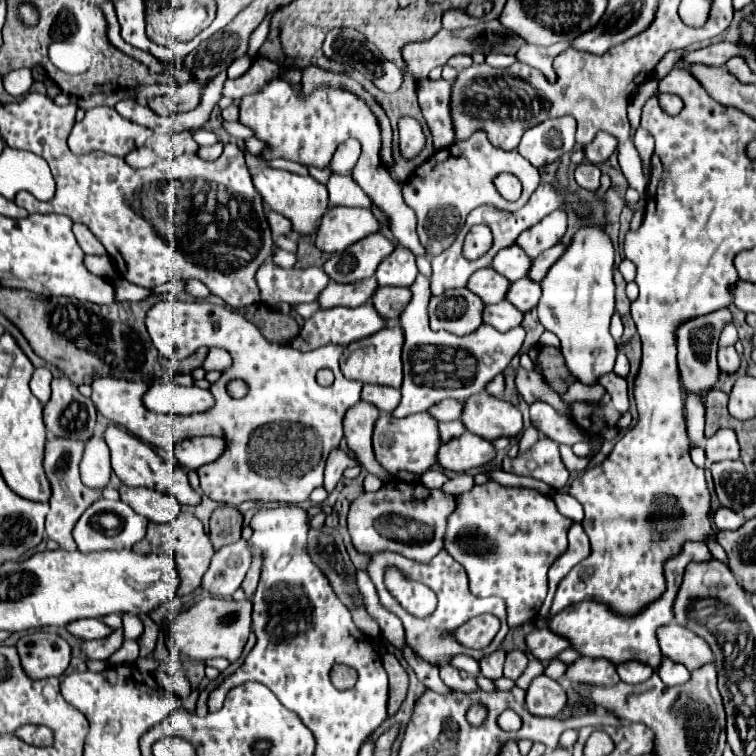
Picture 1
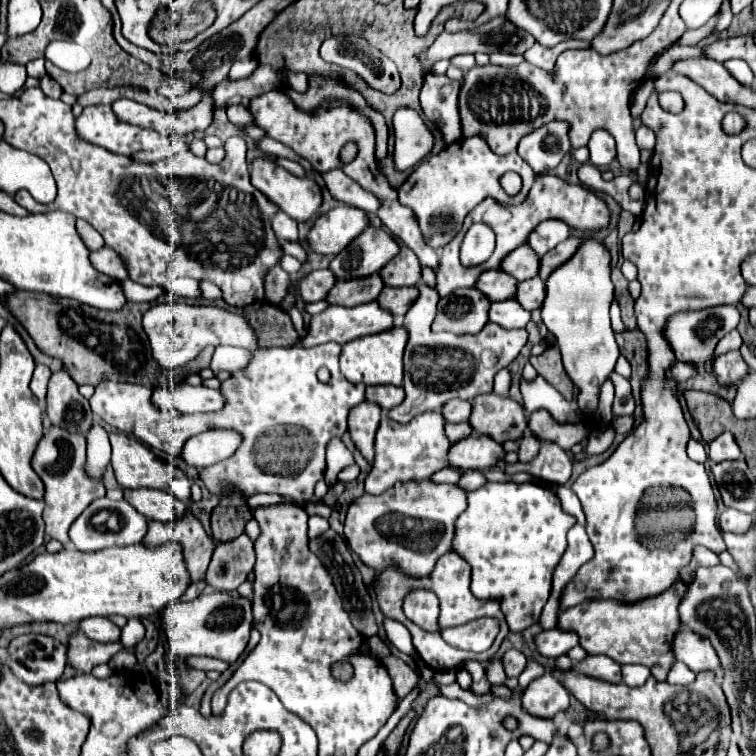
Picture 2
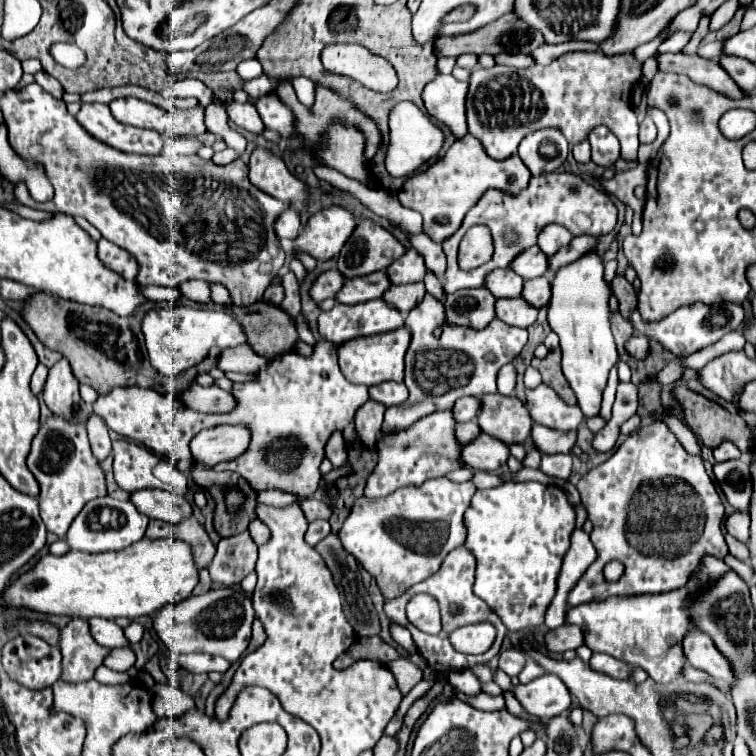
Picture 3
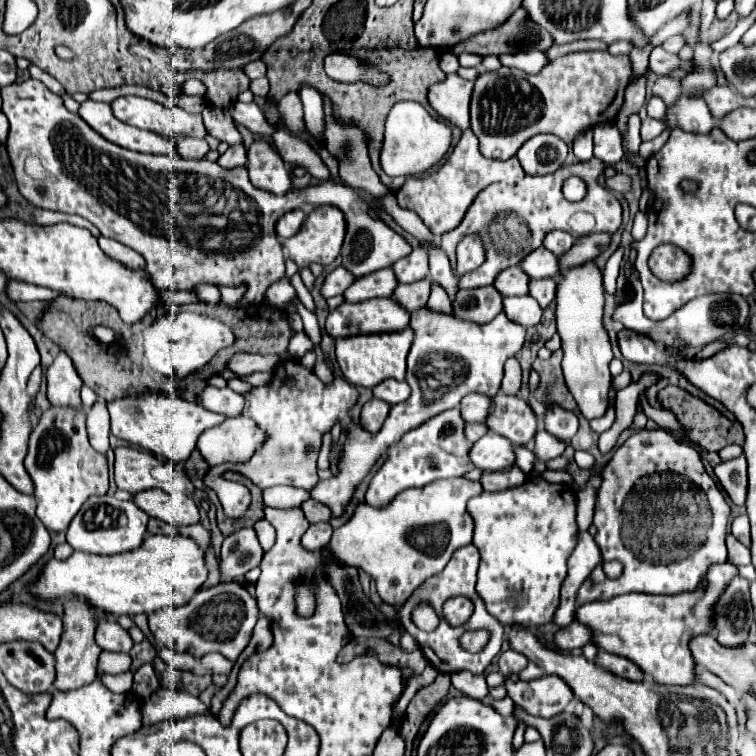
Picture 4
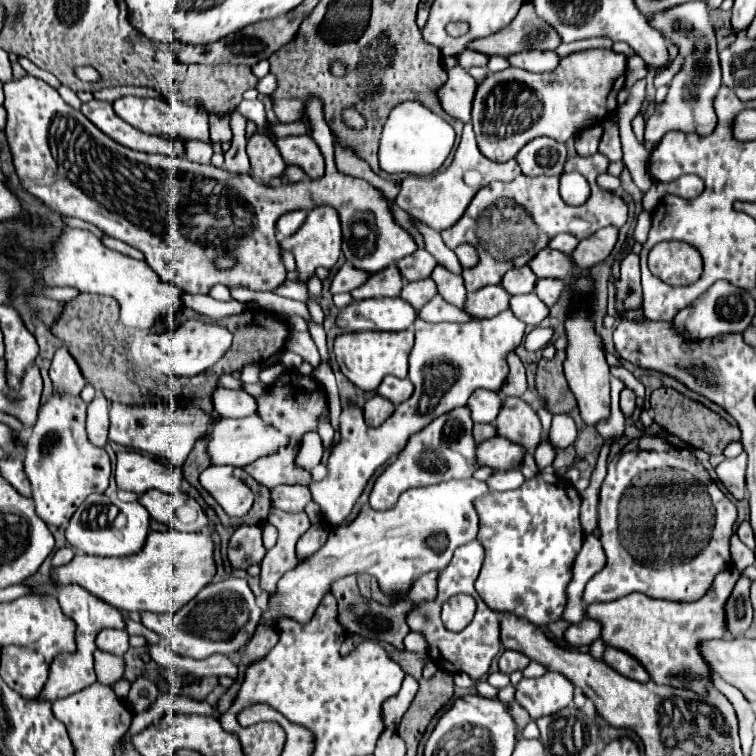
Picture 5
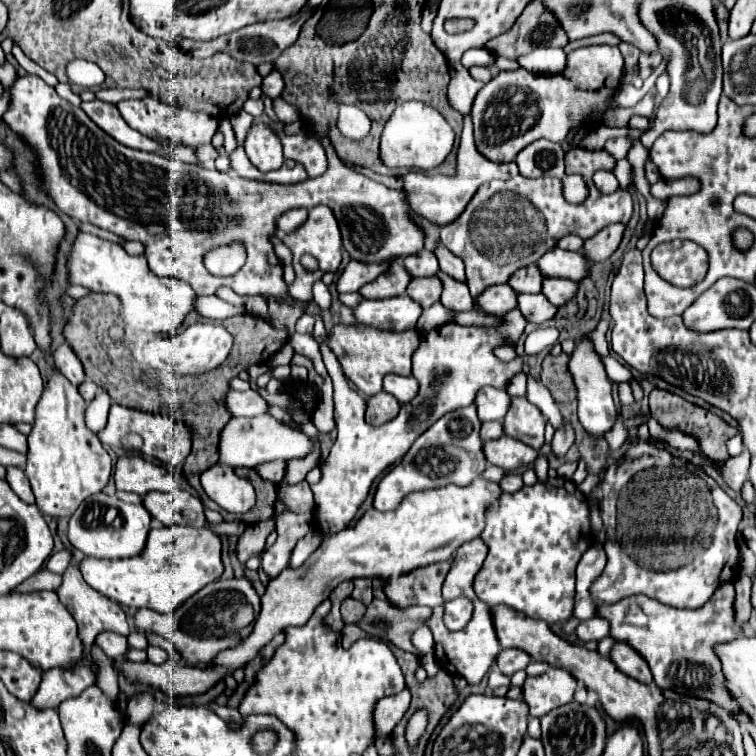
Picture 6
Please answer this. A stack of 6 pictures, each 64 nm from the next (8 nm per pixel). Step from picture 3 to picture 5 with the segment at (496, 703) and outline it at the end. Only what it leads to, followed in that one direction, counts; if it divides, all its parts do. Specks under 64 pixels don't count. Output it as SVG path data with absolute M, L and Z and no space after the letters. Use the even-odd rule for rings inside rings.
M512 700L512 702L508 702L506 706L508 706L508 712L512 714L512 718L514 718L516 722L516 740L518 741L520 739L520 735L524 729L524 726L530 722L531 718L528 712L526 712L526 710L521 706L518 706L518 702L514 702L514 700Z

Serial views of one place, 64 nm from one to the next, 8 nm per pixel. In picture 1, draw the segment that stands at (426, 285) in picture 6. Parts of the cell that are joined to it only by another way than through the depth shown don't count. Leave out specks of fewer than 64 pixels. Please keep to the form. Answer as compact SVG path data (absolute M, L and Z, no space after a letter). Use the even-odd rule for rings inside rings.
M376 288L376 294L372 296L372 306L386 320L396 320L402 314L408 300L410 300L408 288Z

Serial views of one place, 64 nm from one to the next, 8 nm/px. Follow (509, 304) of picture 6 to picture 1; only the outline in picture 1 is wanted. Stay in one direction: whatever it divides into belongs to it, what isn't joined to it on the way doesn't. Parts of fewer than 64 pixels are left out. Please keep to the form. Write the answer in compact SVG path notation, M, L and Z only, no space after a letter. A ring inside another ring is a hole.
M446 290L444 294L430 298L430 328L446 330L458 336L470 334L482 324L482 310L482 300L476 298L476 294L472 294L470 290Z

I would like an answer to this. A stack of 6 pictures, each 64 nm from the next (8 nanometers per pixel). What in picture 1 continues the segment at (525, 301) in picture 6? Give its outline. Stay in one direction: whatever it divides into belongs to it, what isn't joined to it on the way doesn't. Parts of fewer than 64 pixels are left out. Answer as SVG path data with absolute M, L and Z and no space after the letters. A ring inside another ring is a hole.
M502 300L498 304L492 304L492 306L486 306L484 308L484 314L482 314L482 320L484 324L490 324L490 326L496 326L496 330L500 332L506 332L510 328L516 328L520 326L522 322L522 312L516 310L510 302Z

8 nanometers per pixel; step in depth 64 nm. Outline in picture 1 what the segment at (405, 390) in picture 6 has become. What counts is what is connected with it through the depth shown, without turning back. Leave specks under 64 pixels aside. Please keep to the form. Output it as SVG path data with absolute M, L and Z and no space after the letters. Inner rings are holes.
M370 384L362 388L362 400L374 404L380 412L392 412L400 402L400 390Z

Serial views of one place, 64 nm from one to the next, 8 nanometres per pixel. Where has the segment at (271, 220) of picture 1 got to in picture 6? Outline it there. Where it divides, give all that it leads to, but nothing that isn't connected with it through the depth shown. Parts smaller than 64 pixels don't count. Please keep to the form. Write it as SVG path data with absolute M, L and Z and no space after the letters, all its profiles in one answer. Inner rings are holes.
M304 208L288 210L288 212L284 212L284 214L278 218L276 228L278 228L282 234L288 234L288 232L296 230L296 226L300 226L306 216L308 216L308 210L304 210Z

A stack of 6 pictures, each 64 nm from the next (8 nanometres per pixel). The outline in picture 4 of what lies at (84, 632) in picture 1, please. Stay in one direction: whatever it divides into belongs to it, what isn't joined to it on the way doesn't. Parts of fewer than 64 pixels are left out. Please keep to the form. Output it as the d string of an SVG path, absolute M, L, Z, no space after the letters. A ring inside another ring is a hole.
M100 618L96 624L96 644L110 652L130 652L132 638L118 622Z

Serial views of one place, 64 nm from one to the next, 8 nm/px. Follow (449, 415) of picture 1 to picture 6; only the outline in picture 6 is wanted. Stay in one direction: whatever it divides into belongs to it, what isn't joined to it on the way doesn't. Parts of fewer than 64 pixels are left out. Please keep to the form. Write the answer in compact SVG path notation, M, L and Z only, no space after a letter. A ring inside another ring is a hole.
M486 386L484 390L480 390L480 394L476 394L474 404L476 404L476 410L478 410L478 418L482 422L502 420L508 406L510 406L510 396L506 394L506 390Z

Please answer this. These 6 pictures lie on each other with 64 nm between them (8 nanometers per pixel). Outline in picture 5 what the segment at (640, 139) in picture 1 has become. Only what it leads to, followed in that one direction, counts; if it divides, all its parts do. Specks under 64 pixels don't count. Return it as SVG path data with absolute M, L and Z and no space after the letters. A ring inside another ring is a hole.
M688 2L672 10L666 10L664 14L656 14L650 26L660 30L666 40L678 46L680 54L686 58L686 64L682 72L674 76L669 84L666 100L646 120L644 140L656 144L666 132L672 132L672 130L696 132L704 136L712 134L712 130L716 128L716 114L712 108L712 100L720 88L720 64L718 64L714 28L708 16L706 2Z

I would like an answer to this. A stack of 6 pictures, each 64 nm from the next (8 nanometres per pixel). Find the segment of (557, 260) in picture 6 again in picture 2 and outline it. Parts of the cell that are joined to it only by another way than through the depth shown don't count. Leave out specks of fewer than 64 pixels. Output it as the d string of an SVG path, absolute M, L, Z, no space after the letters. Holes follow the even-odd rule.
M518 246L512 250L512 254L504 256L504 262L500 262L500 268L506 274L512 274L512 278L528 280L538 274L538 256L530 246Z

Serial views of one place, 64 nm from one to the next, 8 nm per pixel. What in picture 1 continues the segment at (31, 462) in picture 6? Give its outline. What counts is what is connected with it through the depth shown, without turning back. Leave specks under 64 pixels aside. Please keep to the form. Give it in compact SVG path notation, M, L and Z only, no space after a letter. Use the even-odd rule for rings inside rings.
M50 438L44 454L44 468L48 474L48 480L52 484L52 498L50 498L50 512L46 516L46 536L60 544L62 550L76 550L76 542L72 538L72 526L80 520L80 514L100 496L100 492L86 488L80 482L78 464L84 452L84 442L70 440L70 438Z

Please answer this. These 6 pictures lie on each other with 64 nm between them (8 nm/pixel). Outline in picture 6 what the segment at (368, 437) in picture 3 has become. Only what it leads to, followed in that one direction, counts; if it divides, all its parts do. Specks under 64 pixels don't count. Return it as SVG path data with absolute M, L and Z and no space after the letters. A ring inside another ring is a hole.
M380 392L380 394L374 394L372 398L368 398L368 408L366 408L366 422L372 424L372 426L380 426L384 422L388 422L390 418L394 418L400 410L400 402L386 394L386 392Z

